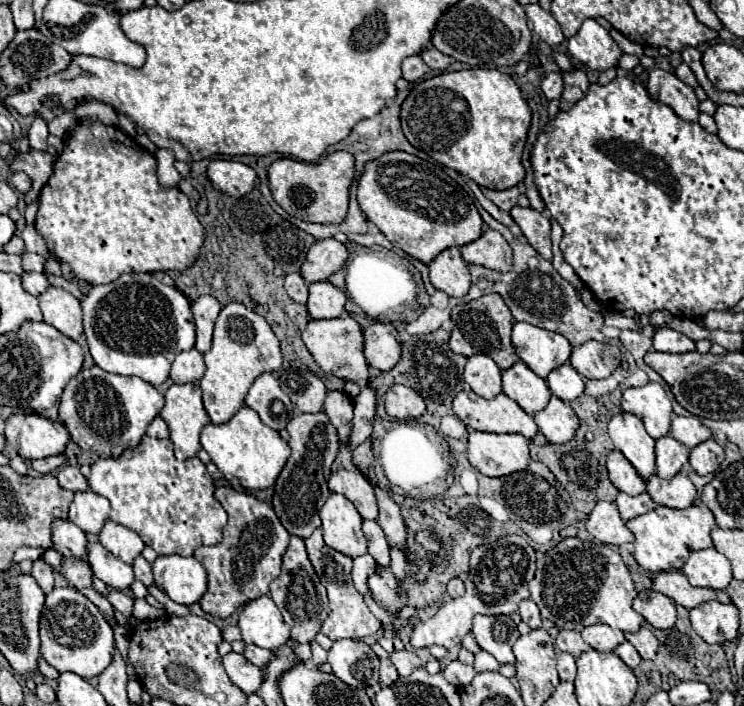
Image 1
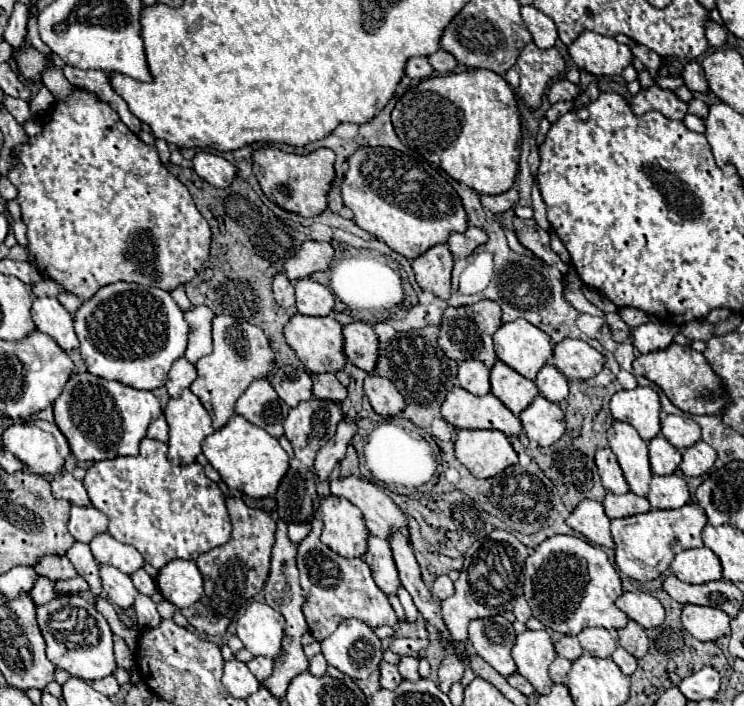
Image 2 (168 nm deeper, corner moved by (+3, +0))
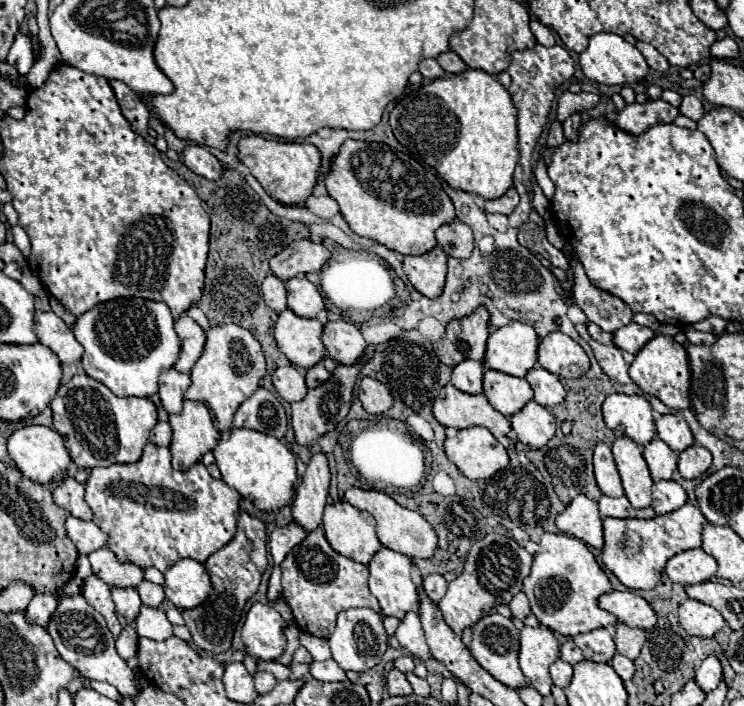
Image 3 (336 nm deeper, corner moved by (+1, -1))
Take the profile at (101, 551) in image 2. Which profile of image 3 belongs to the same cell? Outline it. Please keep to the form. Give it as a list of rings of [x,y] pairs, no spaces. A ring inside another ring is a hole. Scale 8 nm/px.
[[[106,546],[96,552],[90,552],[88,560],[92,566],[92,574],[98,576],[108,586],[136,588],[142,582],[144,570],[138,568],[136,564],[122,564],[114,560],[114,554]]]

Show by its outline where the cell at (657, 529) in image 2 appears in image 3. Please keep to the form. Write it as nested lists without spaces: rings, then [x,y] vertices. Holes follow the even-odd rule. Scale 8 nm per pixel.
[[[686,502],[682,508],[656,516],[652,520],[618,520],[604,518],[604,548],[602,564],[630,590],[650,590],[660,582],[664,564],[678,552],[698,548],[702,544],[702,528],[706,518],[700,508]]]

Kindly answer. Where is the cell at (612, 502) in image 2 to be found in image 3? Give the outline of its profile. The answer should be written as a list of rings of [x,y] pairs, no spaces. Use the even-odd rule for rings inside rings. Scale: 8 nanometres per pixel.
[[[602,496],[598,500],[598,510],[602,516],[612,516],[612,518],[654,518],[656,516],[652,508],[642,508],[642,510],[632,508],[626,496],[620,498]]]

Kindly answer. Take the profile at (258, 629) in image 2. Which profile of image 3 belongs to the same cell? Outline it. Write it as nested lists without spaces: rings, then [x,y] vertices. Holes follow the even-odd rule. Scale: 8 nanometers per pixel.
[[[254,604],[242,626],[246,652],[260,660],[276,660],[286,648],[286,622],[270,604]]]

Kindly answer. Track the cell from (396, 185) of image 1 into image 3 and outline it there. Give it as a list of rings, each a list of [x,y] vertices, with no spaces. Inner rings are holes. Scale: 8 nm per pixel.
[[[346,140],[340,146],[340,152],[334,156],[332,168],[324,176],[324,184],[328,194],[338,202],[340,214],[344,216],[354,234],[376,240],[400,254],[424,254],[432,250],[436,246],[436,236],[434,236],[436,228],[456,218],[454,204],[448,198],[448,194],[442,190],[442,184],[434,174],[434,170],[422,166],[412,156],[402,154],[400,150],[394,150],[386,144]]]

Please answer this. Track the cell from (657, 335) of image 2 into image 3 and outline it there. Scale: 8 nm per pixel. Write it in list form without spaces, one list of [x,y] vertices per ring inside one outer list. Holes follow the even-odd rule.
[[[628,324],[622,326],[620,330],[616,330],[612,334],[612,342],[616,348],[630,352],[630,354],[638,354],[640,348],[654,336],[654,332],[650,328],[638,326],[638,324]]]

